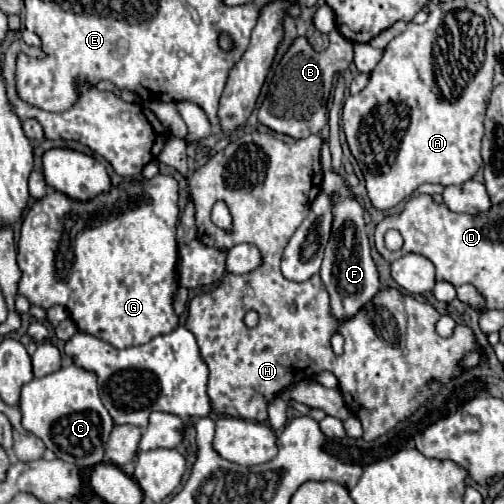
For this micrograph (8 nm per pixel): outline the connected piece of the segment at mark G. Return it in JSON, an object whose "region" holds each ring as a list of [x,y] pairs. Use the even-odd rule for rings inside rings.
{"region":[[[157,174],[151,180],[147,178],[139,178],[139,180],[129,180],[125,184],[127,188],[121,186],[113,186],[109,192],[101,192],[97,194],[93,200],[89,202],[81,202],[81,200],[73,200],[57,190],[47,190],[47,194],[37,200],[27,216],[23,218],[23,226],[21,226],[21,236],[19,236],[19,244],[17,244],[17,266],[21,270],[21,280],[19,280],[19,294],[23,294],[31,304],[41,306],[41,308],[51,308],[51,306],[63,306],[69,312],[69,318],[75,322],[79,332],[97,336],[105,342],[109,342],[115,348],[129,348],[129,346],[139,346],[149,342],[151,338],[159,336],[159,334],[167,334],[173,328],[179,326],[179,316],[173,312],[173,294],[177,292],[177,242],[175,242],[175,226],[177,226],[177,218],[179,218],[179,208],[177,208],[177,198],[179,198],[179,188],[177,188],[177,180],[171,176],[163,176]]]}

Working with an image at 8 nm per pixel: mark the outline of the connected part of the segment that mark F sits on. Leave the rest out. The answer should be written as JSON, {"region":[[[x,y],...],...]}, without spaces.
{"region":[[[327,170],[327,172],[323,172],[321,186],[325,192],[339,192],[341,194],[341,200],[333,210],[335,220],[333,220],[329,244],[325,248],[321,278],[323,278],[325,288],[329,288],[333,316],[337,320],[343,320],[343,318],[351,318],[355,312],[359,312],[363,308],[363,304],[367,304],[377,294],[379,278],[377,278],[375,262],[371,258],[369,238],[367,238],[367,230],[365,230],[365,220],[363,220],[363,208],[359,206],[359,202],[353,200],[349,190],[345,188],[343,176]]]}

